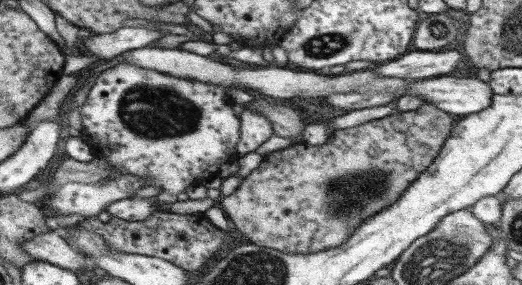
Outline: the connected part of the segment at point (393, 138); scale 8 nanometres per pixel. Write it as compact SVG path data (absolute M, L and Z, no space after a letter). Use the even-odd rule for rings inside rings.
M425 102L413 112L396 112L364 126L338 129L333 138L321 146L306 142L291 144L282 150L268 153L262 162L229 196L222 198L222 210L236 228L254 244L275 248L285 253L313 253L338 247L368 216L392 205L408 185L414 182L450 136L454 116ZM374 144L380 160L374 158Z

